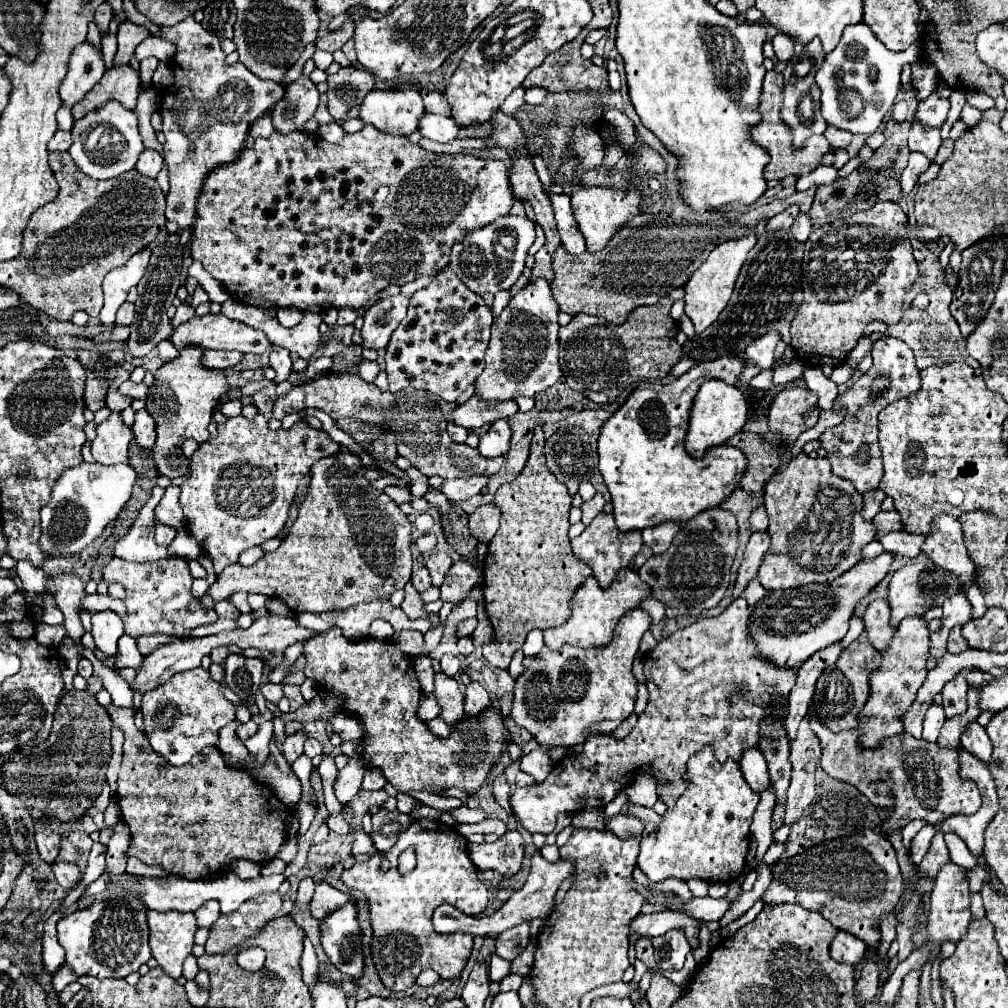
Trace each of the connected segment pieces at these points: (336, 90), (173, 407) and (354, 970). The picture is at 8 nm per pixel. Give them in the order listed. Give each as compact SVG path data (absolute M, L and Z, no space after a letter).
M340 68L336 74L328 76L328 112L334 120L346 118L346 112L360 106L364 96L374 90L374 76L358 68Z
M184 348L176 360L170 360L156 372L154 386L148 392L148 404L146 410L156 422L156 444L152 448L154 452L154 464L158 468L158 474L176 478L184 476L188 472L190 460L186 456L176 456L182 442L194 440L198 444L206 442L210 438L208 434L208 424L210 424L210 414L216 408L218 398L222 392L228 390L228 380L226 376L220 374L220 370L210 370L200 364L204 350L198 348Z
M346 904L320 920L322 948L342 974L358 978L364 968L360 928L356 920L356 906Z

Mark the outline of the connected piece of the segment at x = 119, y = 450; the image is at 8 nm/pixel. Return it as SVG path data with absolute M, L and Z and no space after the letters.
M112 412L100 426L92 442L92 454L98 464L120 464L128 460L132 430L122 422L120 412Z

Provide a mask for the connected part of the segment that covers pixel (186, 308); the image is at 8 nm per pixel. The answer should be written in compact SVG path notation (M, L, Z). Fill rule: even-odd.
M180 304L180 306L176 308L176 316L174 316L174 320L172 320L172 326L176 328L176 326L180 326L182 322L188 322L190 318L194 318L194 308L192 308L190 304Z

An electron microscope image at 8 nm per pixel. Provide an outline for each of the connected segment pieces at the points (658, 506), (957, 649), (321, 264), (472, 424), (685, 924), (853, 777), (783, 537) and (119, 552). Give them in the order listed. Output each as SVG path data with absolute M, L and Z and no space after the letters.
M732 356L716 358L712 362L710 360L700 362L694 368L690 368L684 376L676 378L672 384L662 386L662 384L650 382L644 388L634 390L632 396L626 400L626 404L604 422L600 430L600 438L598 438L598 456L600 456L598 468L610 490L616 526L620 532L644 530L644 528L658 526L662 522L684 524L698 512L720 506L734 492L734 488L738 486L740 478L744 476L748 468L744 452L740 448L722 444L720 448L712 448L712 452L708 452L704 460L692 460L692 456L688 456L684 450L684 440L688 432L688 418L690 418L692 402L696 398L698 388L712 378L728 382L728 384L736 384L742 370L744 370L744 362Z
M952 628L950 636L948 636L948 644L946 644L946 650L948 650L950 654L960 654L960 652L968 650L968 644L962 640L964 636L962 636L962 632L960 632L960 630L962 630L962 628Z
M364 126L356 134L344 134L336 144L320 140L320 136L304 136L304 132L292 132L288 136L272 134L270 138L256 138L250 150L242 150L236 162L222 164L208 174L204 188L196 204L196 222L192 228L192 258L200 260L204 268L228 290L228 294L244 304L256 308L298 308L302 312L326 312L328 308L362 308L374 294L390 284L404 286L420 276L438 274L450 262L450 250L466 234L492 224L496 218L506 216L512 208L514 194L508 182L508 170L502 160L482 160L470 154L434 154L424 148L410 144L404 136L388 136L376 132L372 126Z
M474 394L462 406L456 406L450 414L450 420L468 430L490 426L500 418L510 418L518 412L518 404L514 400L482 400Z
M664 910L660 914L648 914L648 916L636 916L630 924L630 932L636 932L640 936L662 936L672 928L682 928L686 932L686 938L690 946L696 950L700 946L700 932L696 918L672 910Z
M810 708L808 718L814 734L822 744L822 770L842 782L856 786L874 806L890 808L892 812L882 824L882 836L890 838L894 830L900 830L910 820L924 820L926 824L942 822L954 814L974 814L982 800L974 782L960 778L960 752L942 748L926 740L918 740L906 732L892 738L884 738L876 748L862 748L858 730L828 730Z
M798 454L796 458L792 458L788 466L784 466L768 480L764 488L764 500L770 518L768 532L772 536L772 546L768 554L764 554L762 566L758 570L758 580L766 590L786 590L812 582L832 582L860 562L862 548L876 536L874 520L866 522L862 516L862 494L848 480L834 476L826 458L810 458L808 454Z
M156 486L152 492L152 498L140 510L130 532L122 540L116 542L114 556L128 562L150 562L150 560L174 556L170 546L158 546L154 542L154 508L162 496L164 496L164 490Z

